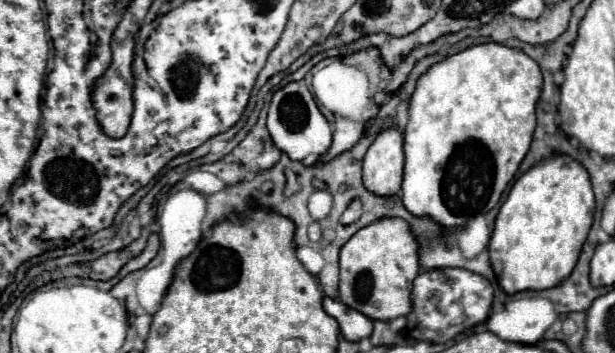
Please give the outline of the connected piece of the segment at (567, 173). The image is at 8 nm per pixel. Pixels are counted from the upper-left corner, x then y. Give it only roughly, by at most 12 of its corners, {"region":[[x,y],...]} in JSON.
{"region":[[528,169],[488,253],[504,293],[552,289],[592,227],[586,169]]}

